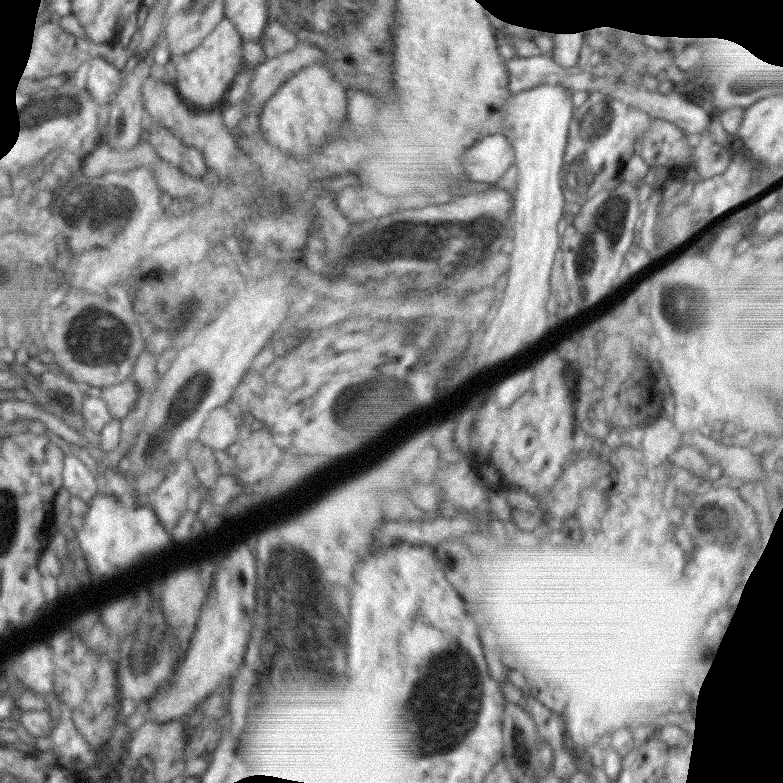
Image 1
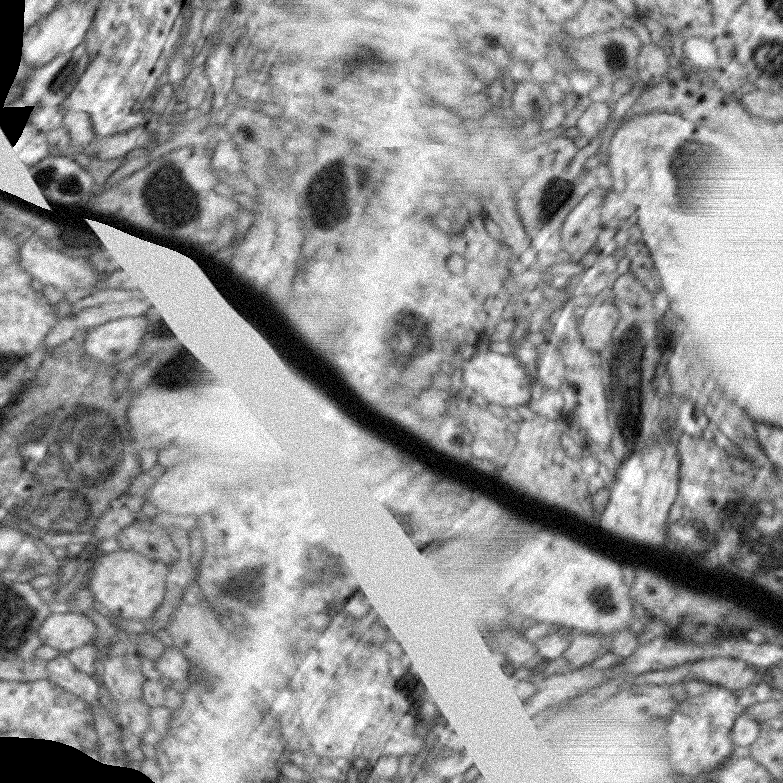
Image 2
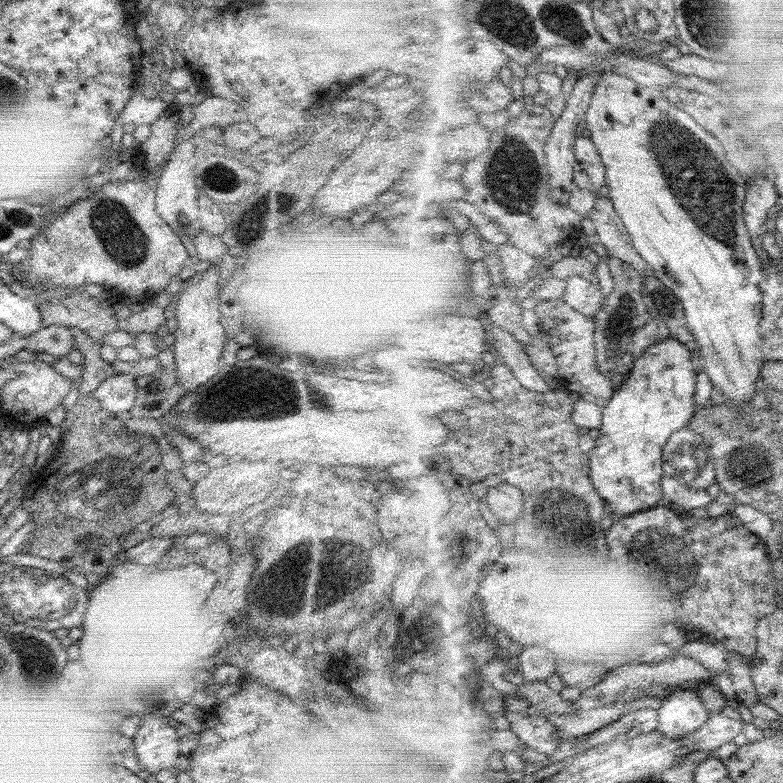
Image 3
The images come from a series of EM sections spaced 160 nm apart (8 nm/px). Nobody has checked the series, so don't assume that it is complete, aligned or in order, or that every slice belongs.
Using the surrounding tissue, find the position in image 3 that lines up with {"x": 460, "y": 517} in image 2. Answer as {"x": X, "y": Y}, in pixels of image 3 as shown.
{"x": 415, "y": 561}

